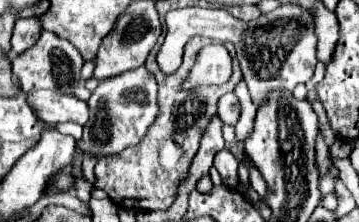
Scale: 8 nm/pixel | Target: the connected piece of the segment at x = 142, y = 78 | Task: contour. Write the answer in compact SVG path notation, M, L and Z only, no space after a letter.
M141 65L123 75L103 79L91 93L87 105L89 121L83 125L83 137L77 145L83 149L83 153L93 153L97 157L115 155L123 151L123 147L139 143L139 139L147 133L147 127L155 121L155 115L159 115L157 81L147 67Z

